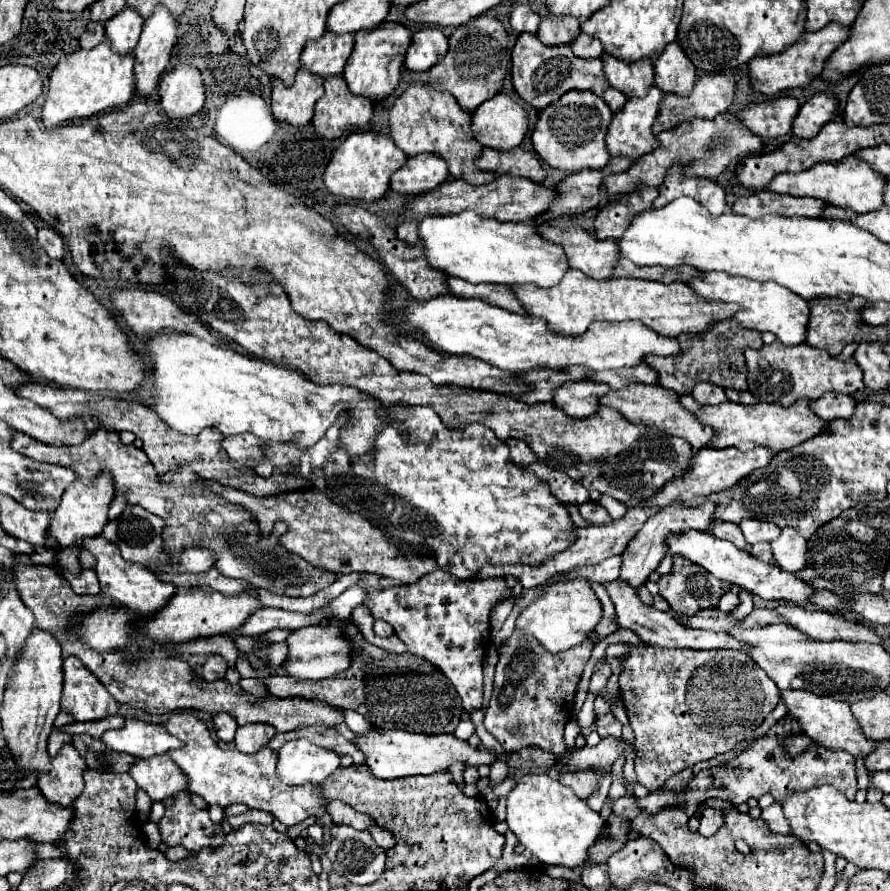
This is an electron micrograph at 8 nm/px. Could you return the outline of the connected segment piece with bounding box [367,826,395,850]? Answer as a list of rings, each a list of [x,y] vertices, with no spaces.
[[[371,826],[371,828],[367,828],[369,830],[369,834],[373,834],[373,840],[381,846],[381,848],[393,848],[395,846],[395,840],[393,840],[393,834],[389,832],[389,830],[385,830],[385,828],[379,828],[379,826]]]

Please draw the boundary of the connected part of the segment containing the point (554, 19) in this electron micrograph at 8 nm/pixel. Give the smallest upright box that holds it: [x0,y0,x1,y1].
[537,14,581,46]

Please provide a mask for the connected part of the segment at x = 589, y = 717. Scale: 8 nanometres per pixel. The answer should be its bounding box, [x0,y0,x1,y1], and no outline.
[577,694,595,734]

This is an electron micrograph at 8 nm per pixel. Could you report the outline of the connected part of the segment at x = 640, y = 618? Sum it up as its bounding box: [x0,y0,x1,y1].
[603,580,743,650]

